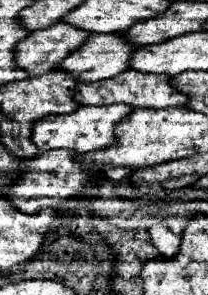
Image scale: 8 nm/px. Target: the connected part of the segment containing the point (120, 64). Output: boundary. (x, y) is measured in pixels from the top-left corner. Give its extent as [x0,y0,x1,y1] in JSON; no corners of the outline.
[57,34,137,82]

